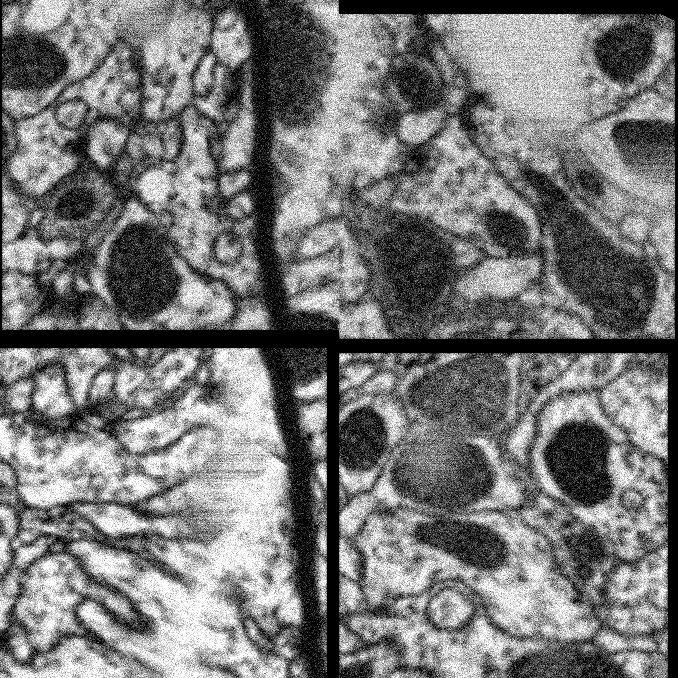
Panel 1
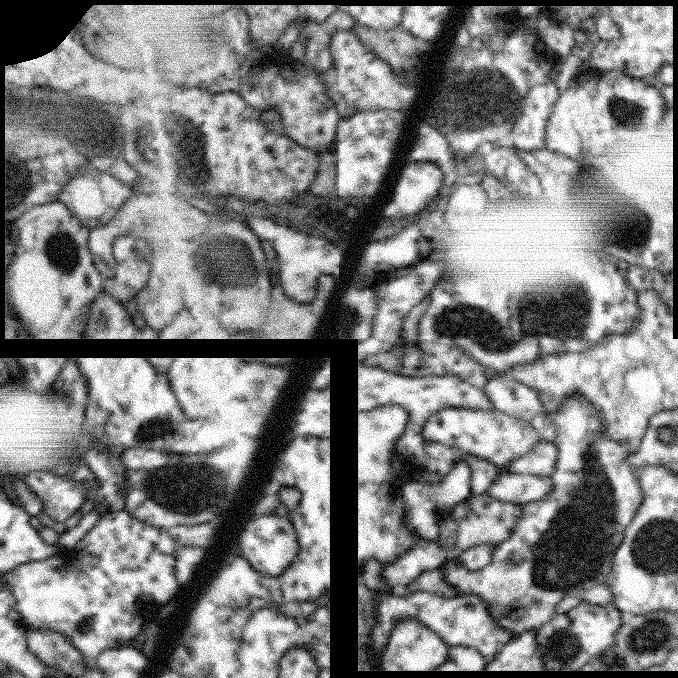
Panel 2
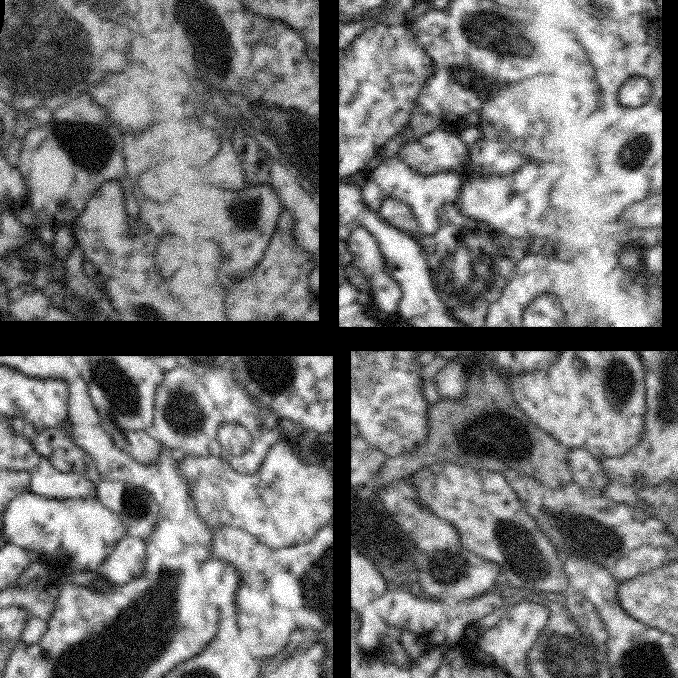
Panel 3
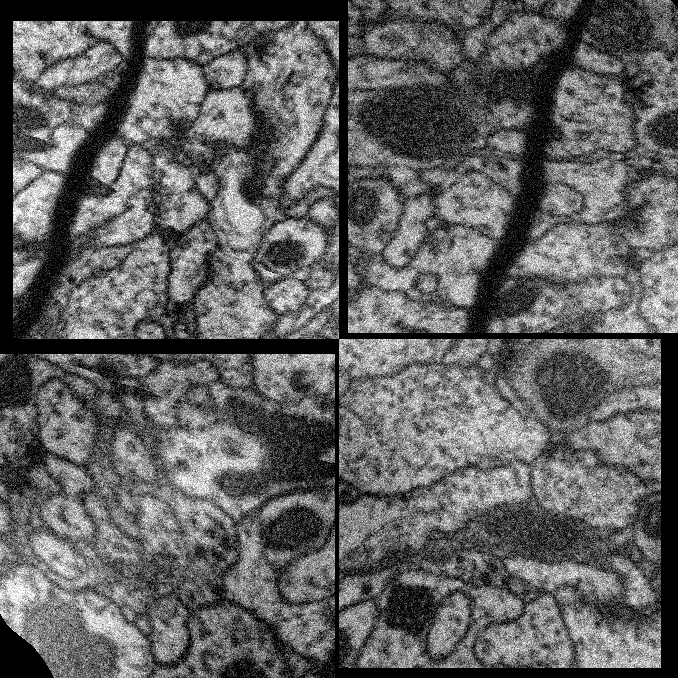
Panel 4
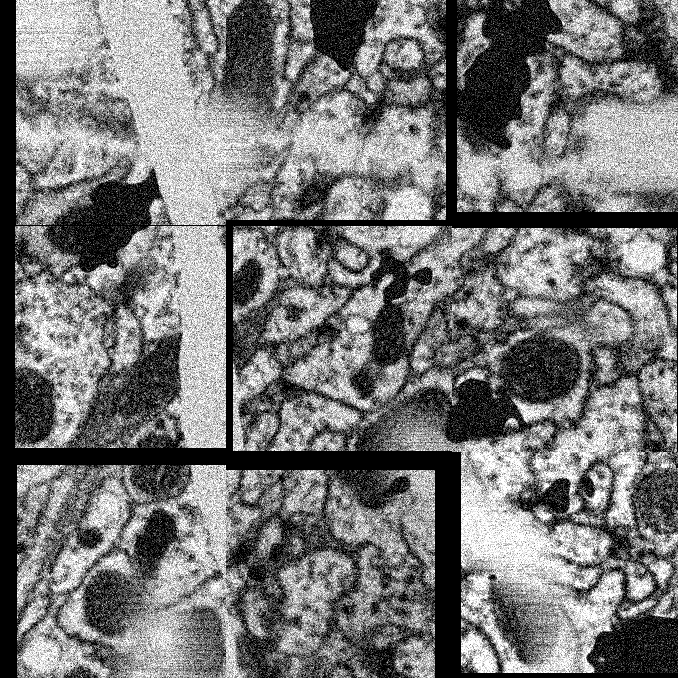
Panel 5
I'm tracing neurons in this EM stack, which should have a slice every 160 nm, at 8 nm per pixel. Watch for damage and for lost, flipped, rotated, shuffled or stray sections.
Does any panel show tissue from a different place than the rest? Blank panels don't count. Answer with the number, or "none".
none

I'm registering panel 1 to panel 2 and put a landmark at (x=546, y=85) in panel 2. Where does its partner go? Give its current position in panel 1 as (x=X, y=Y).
(x=663, y=334)

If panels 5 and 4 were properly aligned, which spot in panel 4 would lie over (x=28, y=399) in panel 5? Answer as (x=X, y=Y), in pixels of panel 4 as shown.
(x=399, y=440)

